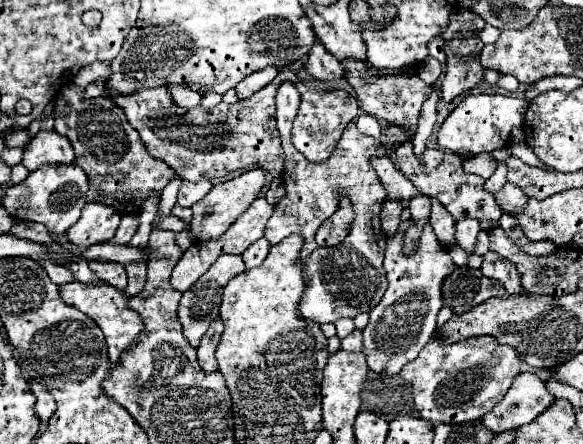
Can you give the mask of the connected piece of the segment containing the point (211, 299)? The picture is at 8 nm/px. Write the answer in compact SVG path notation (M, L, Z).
M222 255L222 257L198 279L198 283L194 283L194 287L190 287L190 289L182 295L180 307L178 307L178 319L180 319L182 327L184 327L182 333L186 335L186 339L190 339L190 345L192 345L192 347L198 347L200 337L206 333L210 321L218 317L218 309L220 309L220 301L222 301L222 289L226 287L226 283L228 283L232 277L240 275L242 271L246 271L246 265L244 265L244 261L242 261L240 255Z

